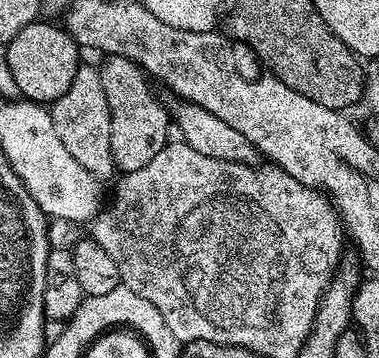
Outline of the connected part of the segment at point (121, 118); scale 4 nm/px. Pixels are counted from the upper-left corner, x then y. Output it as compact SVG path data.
M110 57L103 65L97 66L100 87L108 99L108 111L112 123L112 159L115 170L122 173L140 171L160 155L168 143L166 132L172 129L172 117L162 106L162 101L150 90L151 82L140 75L138 66L121 57Z

